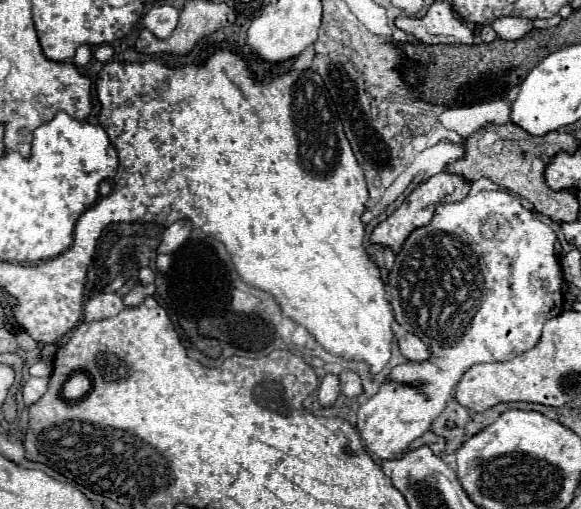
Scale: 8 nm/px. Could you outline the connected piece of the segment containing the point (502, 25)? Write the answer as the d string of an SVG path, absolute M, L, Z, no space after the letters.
M500 17L492 23L492 29L500 39L522 39L522 35L534 31L534 23L524 17Z

